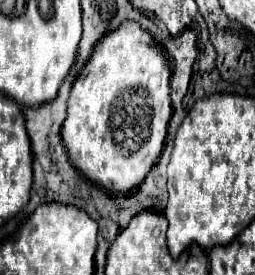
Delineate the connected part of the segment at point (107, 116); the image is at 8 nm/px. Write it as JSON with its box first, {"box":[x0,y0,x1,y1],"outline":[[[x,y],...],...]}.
{"box":[62,23,172,193],"outline":[[[124,23],[116,31],[108,33],[94,47],[92,57],[80,71],[72,85],[68,101],[68,117],[62,127],[62,143],[68,151],[70,163],[92,183],[112,193],[128,193],[136,189],[158,163],[164,149],[168,121],[172,117],[170,101],[170,65],[154,37],[138,23]]]}

